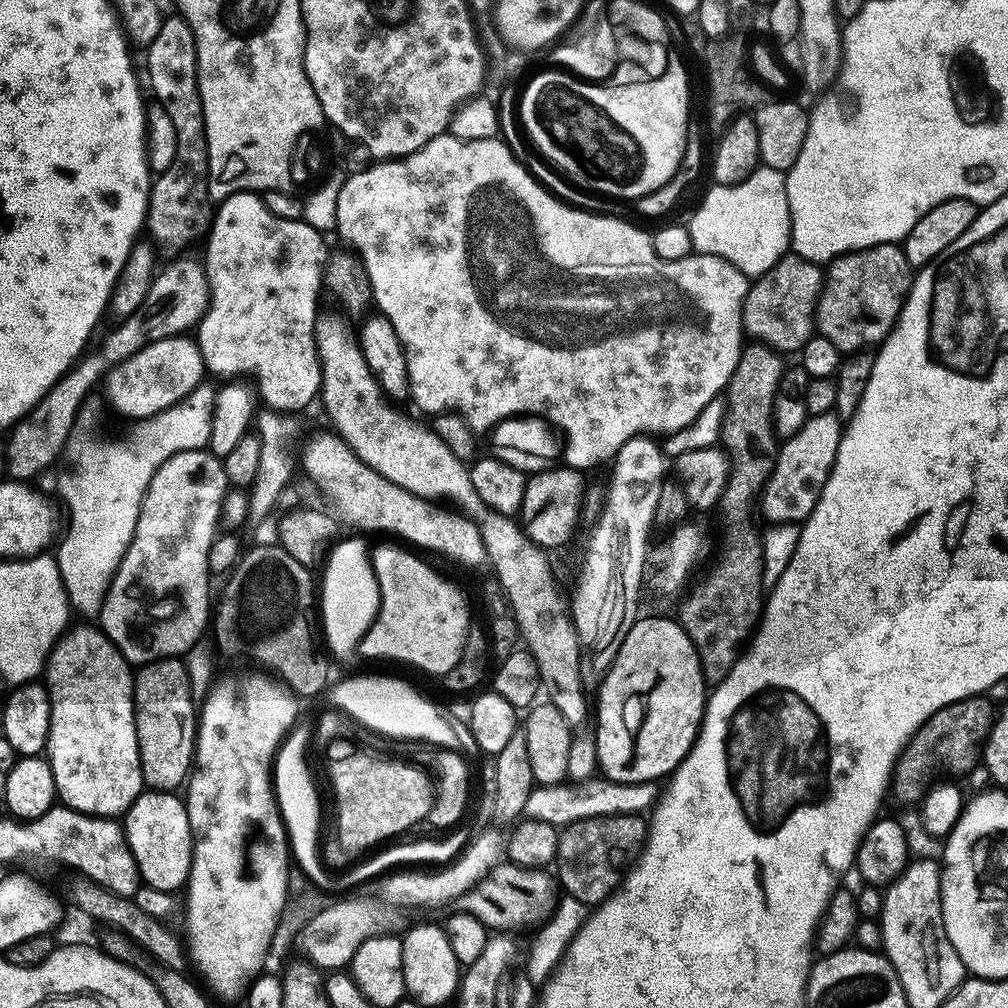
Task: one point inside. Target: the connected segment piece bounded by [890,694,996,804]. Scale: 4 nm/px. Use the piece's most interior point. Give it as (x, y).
(955, 735)

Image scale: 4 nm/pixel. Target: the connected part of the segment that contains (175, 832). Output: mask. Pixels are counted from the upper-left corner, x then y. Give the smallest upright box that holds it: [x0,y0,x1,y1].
[122,792,192,893]

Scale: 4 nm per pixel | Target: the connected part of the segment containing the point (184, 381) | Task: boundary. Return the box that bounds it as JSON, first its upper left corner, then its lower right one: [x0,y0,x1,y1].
[103,334,206,422]

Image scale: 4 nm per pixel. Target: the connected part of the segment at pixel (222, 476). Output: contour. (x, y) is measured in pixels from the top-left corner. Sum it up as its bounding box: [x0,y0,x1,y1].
[98,448,229,666]

